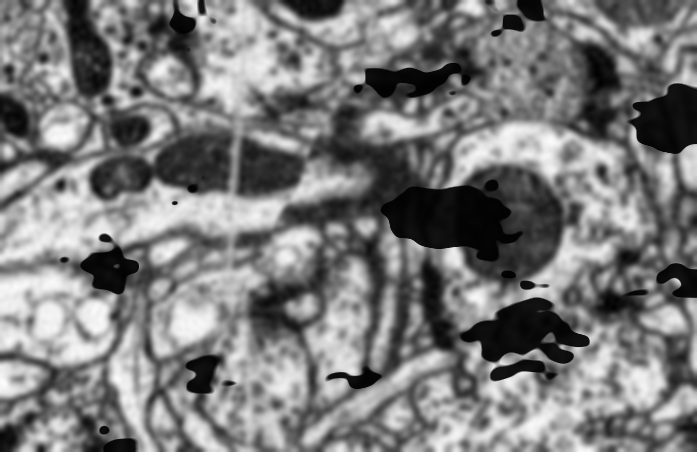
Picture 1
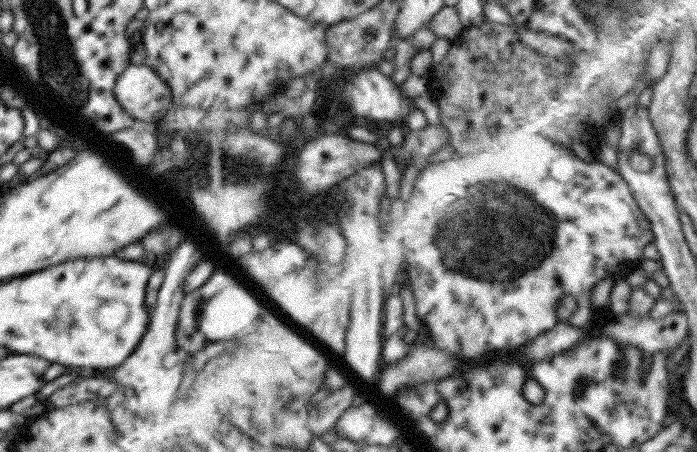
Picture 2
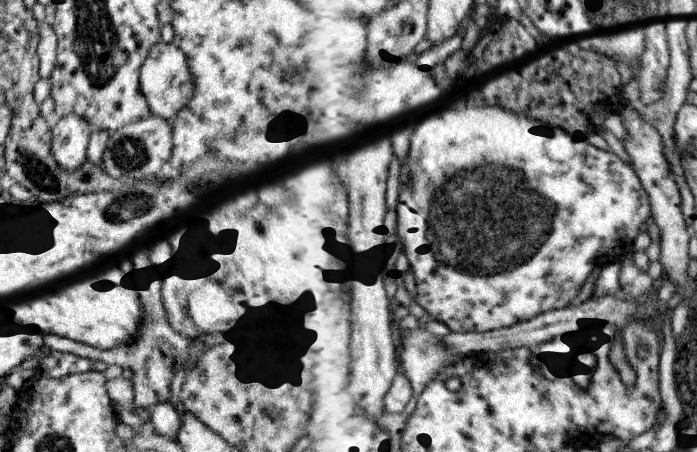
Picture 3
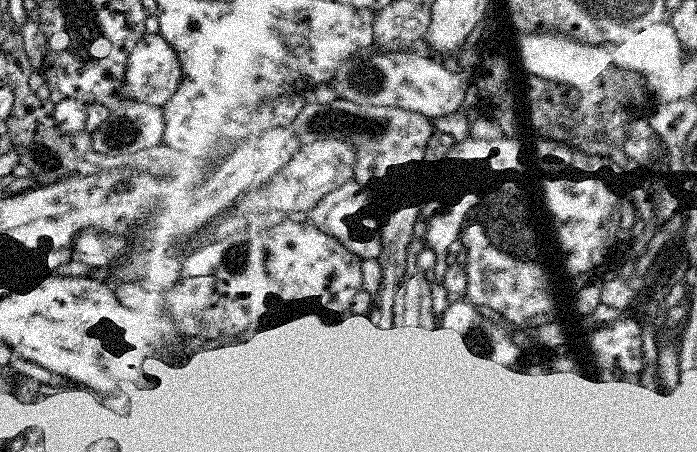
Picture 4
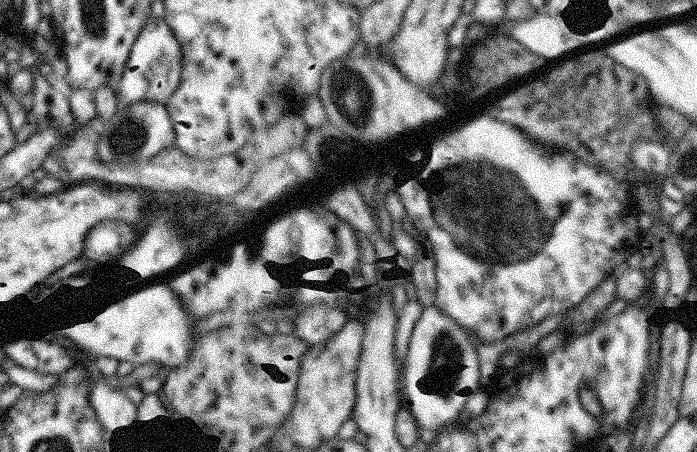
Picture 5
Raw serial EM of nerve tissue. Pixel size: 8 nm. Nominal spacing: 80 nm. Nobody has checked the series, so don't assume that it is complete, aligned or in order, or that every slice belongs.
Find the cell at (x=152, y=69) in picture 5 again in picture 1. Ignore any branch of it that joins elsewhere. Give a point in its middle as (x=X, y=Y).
(x=167, y=75)

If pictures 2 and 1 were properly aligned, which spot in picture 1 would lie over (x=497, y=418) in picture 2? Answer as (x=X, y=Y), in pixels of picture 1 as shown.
(x=511, y=398)

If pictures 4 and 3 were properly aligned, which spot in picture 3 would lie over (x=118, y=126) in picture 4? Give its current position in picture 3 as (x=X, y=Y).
(x=120, y=148)

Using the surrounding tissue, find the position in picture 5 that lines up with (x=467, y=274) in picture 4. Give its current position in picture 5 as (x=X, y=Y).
(x=432, y=278)

